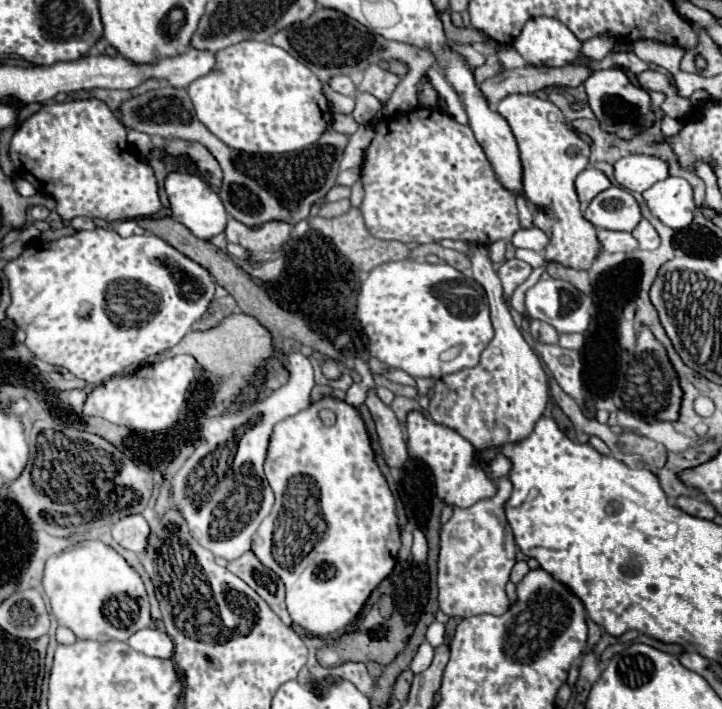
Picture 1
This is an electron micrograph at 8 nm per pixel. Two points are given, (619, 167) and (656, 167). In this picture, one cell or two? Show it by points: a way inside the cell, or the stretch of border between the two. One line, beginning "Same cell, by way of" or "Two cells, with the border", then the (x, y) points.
Same cell, by way of (622, 170), (637, 164)

